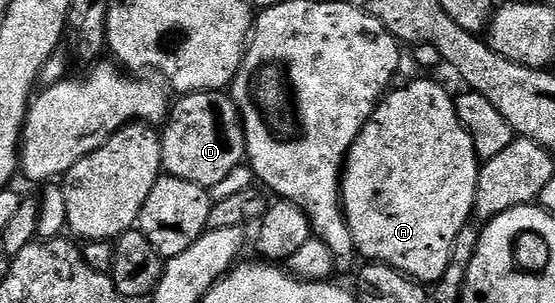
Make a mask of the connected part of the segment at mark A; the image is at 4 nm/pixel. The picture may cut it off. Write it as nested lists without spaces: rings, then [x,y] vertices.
[[[413,80],[396,88],[378,104],[345,155],[341,206],[357,252],[365,255],[366,261],[391,266],[422,286],[435,286],[443,278],[447,262],[451,262],[455,234],[474,215],[479,161],[475,146],[457,117],[454,97],[443,85],[433,80]]]

